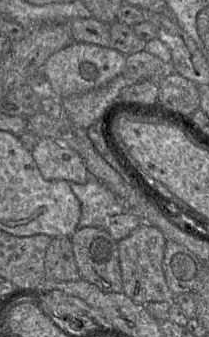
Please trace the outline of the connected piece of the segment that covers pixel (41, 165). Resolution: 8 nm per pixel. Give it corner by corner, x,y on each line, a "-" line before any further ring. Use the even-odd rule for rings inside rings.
38,138
31,154
45,180
66,180
85,184
93,178
75,150
53,139

